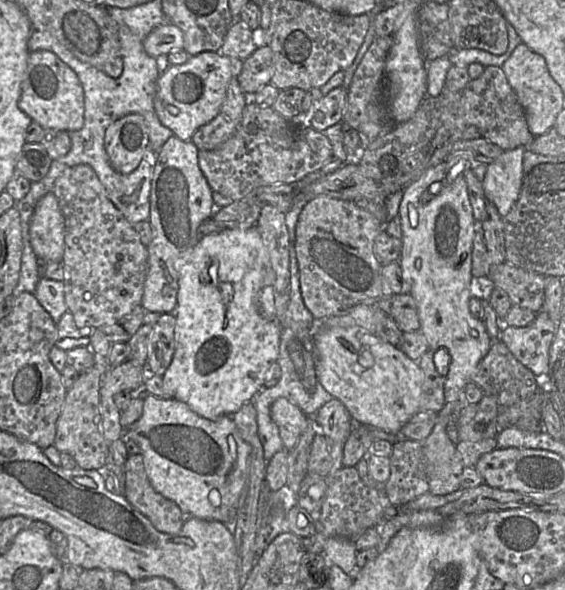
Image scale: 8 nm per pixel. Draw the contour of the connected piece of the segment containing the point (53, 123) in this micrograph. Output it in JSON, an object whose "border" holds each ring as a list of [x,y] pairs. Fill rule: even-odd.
{"border":[[[51,51],[29,52],[18,107],[43,129],[78,131],[84,125],[82,84],[77,74]]]}

